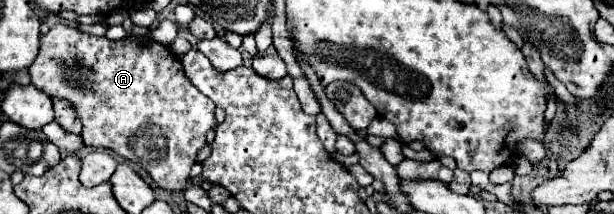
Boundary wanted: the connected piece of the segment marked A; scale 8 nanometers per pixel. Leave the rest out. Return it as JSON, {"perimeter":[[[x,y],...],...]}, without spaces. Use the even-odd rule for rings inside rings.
{"perimeter":[[[54,25],[40,37],[40,51],[30,65],[32,85],[50,97],[74,103],[82,119],[82,139],[88,147],[112,149],[124,159],[148,171],[152,181],[166,191],[184,191],[190,185],[190,169],[196,153],[206,145],[206,133],[216,127],[214,103],[204,97],[186,77],[170,49],[150,37],[126,37],[110,41],[80,33],[70,25]]]}

